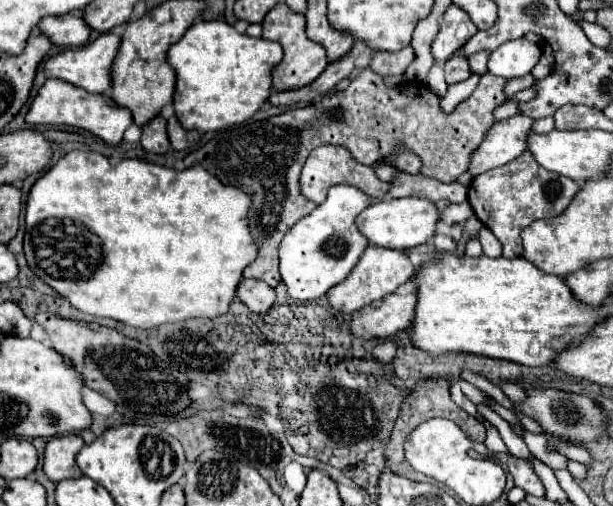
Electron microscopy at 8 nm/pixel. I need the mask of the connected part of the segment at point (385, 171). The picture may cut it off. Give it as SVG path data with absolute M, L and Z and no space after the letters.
M383 162L383 164L375 166L375 172L377 172L377 176L379 176L382 181L389 182L389 180L393 180L393 178L395 178L395 174L397 174L399 170L397 170L395 166L391 166L391 164Z

